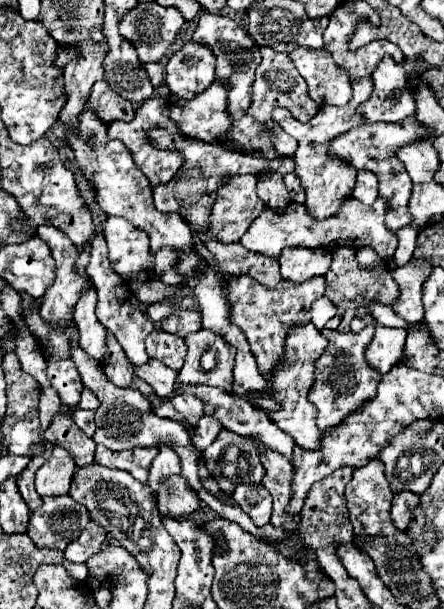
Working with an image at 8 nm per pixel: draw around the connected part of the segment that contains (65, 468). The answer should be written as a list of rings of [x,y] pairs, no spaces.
[[[54,446],[52,456],[36,472],[36,490],[40,496],[68,494],[72,474],[76,470],[74,458],[62,446]]]

